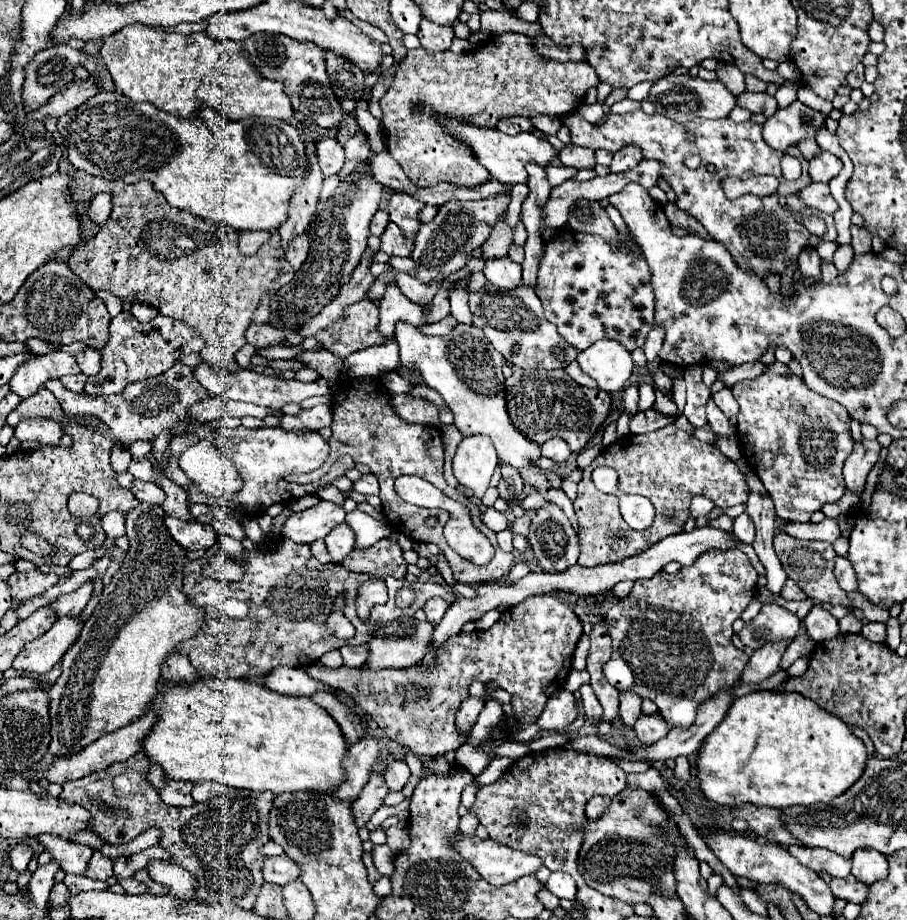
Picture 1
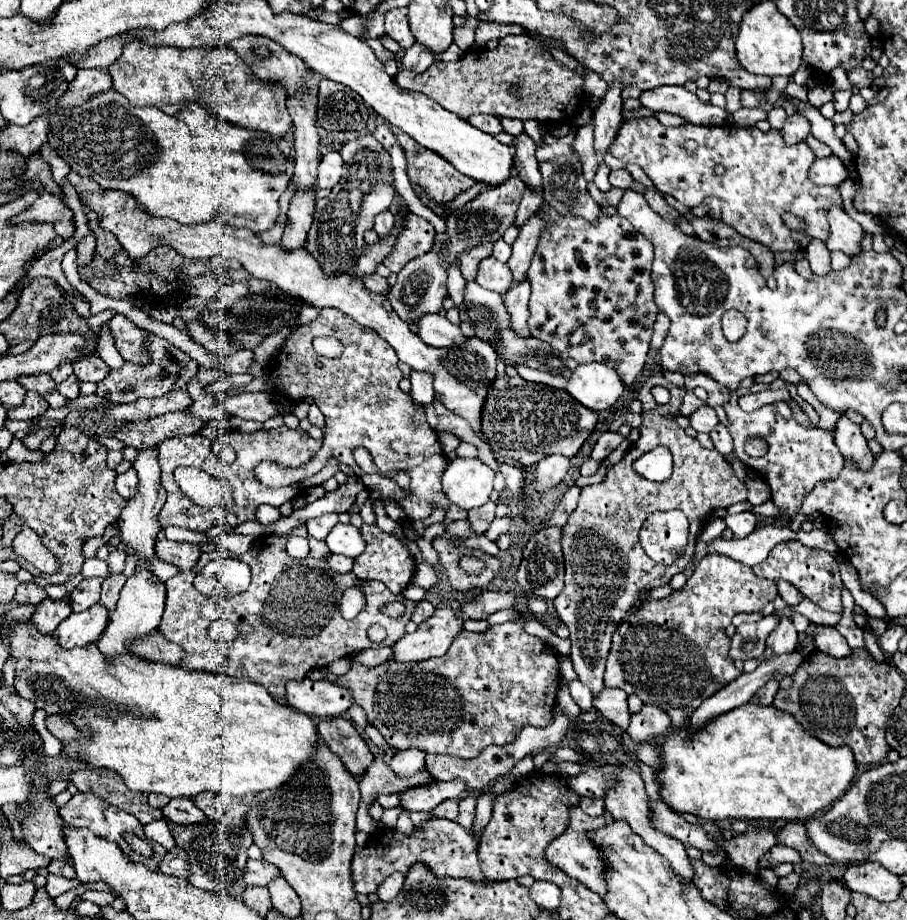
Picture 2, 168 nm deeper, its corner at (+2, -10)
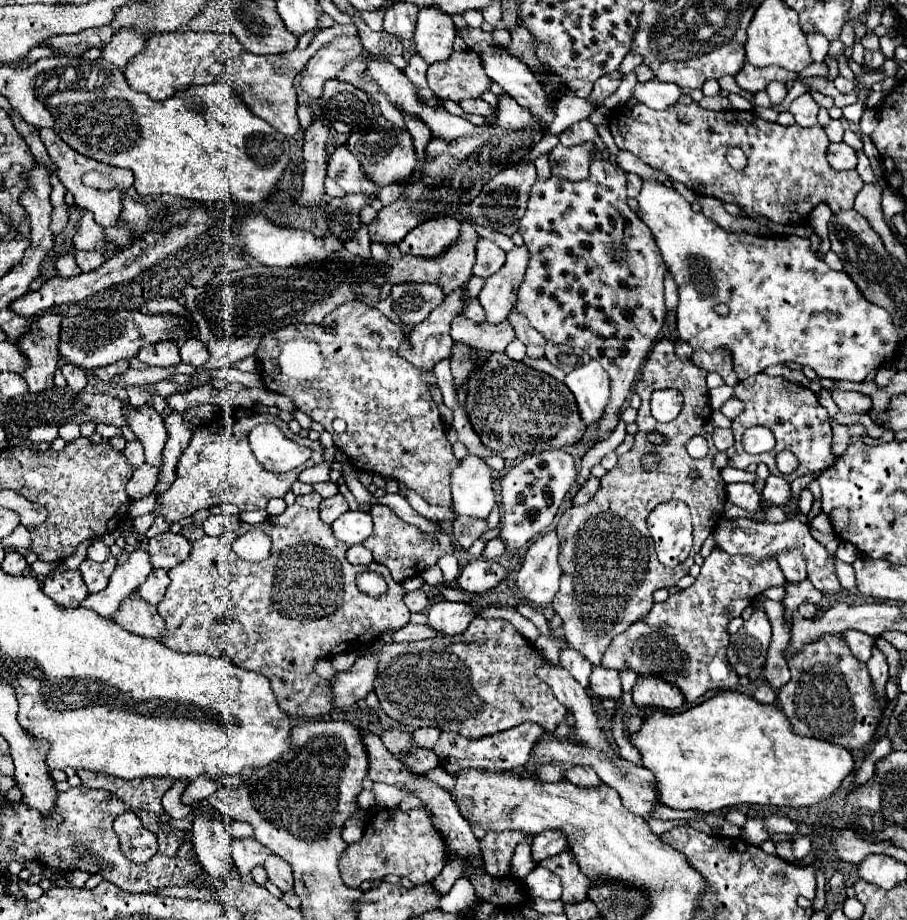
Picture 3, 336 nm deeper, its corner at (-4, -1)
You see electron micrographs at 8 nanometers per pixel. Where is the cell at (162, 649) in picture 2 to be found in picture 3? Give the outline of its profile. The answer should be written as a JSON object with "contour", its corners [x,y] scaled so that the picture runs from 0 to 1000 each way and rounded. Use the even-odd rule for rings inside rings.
{"contour":[[[144,645],[136,655],[131,658],[131,664],[127,664],[125,675],[140,684],[142,688],[175,695],[182,690],[182,677],[173,668],[173,662],[166,660],[166,655],[158,655],[153,647]]]}

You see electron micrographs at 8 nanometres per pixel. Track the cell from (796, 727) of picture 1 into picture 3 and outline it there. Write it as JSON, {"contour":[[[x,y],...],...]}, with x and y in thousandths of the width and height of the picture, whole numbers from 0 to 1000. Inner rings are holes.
{"contour":[[[795,751],[753,775],[738,777],[720,773],[711,779],[707,792],[693,801],[693,808],[707,818],[709,834],[722,842],[727,873],[740,879],[764,879],[771,884],[784,884],[815,873],[896,875],[918,864],[940,838],[940,823],[932,812],[877,799],[861,771],[839,766],[830,758],[813,751]]]}

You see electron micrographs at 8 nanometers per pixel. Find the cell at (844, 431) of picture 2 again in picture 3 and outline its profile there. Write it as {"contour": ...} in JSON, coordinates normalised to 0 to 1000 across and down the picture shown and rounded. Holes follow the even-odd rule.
{"contour":[[[914,423],[918,436],[923,438],[923,442],[932,449],[947,449],[951,451],[958,442],[960,442],[960,434],[951,427],[945,425],[925,425],[925,423]]]}

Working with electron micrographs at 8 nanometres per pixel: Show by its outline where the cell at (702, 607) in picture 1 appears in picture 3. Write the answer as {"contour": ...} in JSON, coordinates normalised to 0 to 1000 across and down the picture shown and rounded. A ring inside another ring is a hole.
{"contour":[[[786,597],[784,603],[773,614],[773,623],[766,629],[766,634],[751,645],[738,647],[735,653],[722,655],[711,673],[698,677],[691,686],[680,690],[674,697],[674,701],[667,705],[663,723],[669,727],[678,727],[678,729],[698,727],[705,734],[729,736],[738,740],[740,745],[749,747],[757,764],[766,764],[775,753],[786,751],[786,749],[793,749],[793,751],[808,749],[813,747],[815,736],[804,725],[804,718],[799,712],[799,705],[804,701],[804,688],[799,686],[799,682],[808,671],[815,671],[819,662],[826,660],[843,640],[863,636],[863,634],[865,634],[865,627],[863,627],[863,621],[859,618],[857,608],[835,610],[835,608],[824,608],[817,603],[815,605],[802,603],[797,597]]]}

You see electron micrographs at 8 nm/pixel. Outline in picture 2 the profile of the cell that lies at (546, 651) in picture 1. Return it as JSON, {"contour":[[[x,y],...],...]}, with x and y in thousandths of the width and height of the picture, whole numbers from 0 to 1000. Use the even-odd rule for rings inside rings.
{"contour":[[[579,665],[572,674],[539,680],[533,689],[508,685],[506,691],[499,696],[495,709],[486,715],[473,715],[460,722],[427,717],[424,722],[413,726],[389,720],[383,733],[372,737],[363,730],[356,739],[365,743],[376,743],[380,750],[385,750],[389,757],[389,765],[402,772],[407,787],[413,789],[433,813],[460,813],[471,820],[521,824],[528,822],[537,811],[563,809],[577,789],[601,789],[610,780],[610,772],[614,765],[612,759],[619,743],[616,711],[601,696],[581,689],[577,683],[579,674],[594,672],[590,672],[585,665]]]}

